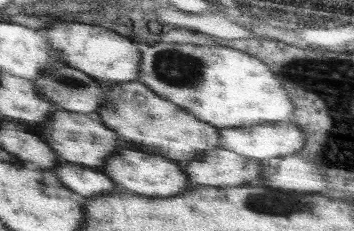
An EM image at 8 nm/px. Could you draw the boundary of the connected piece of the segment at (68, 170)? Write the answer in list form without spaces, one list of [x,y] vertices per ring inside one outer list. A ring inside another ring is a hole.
[[[64,161],[54,169],[61,180],[81,196],[99,197],[111,193],[111,189],[118,189],[107,175],[81,164]]]

